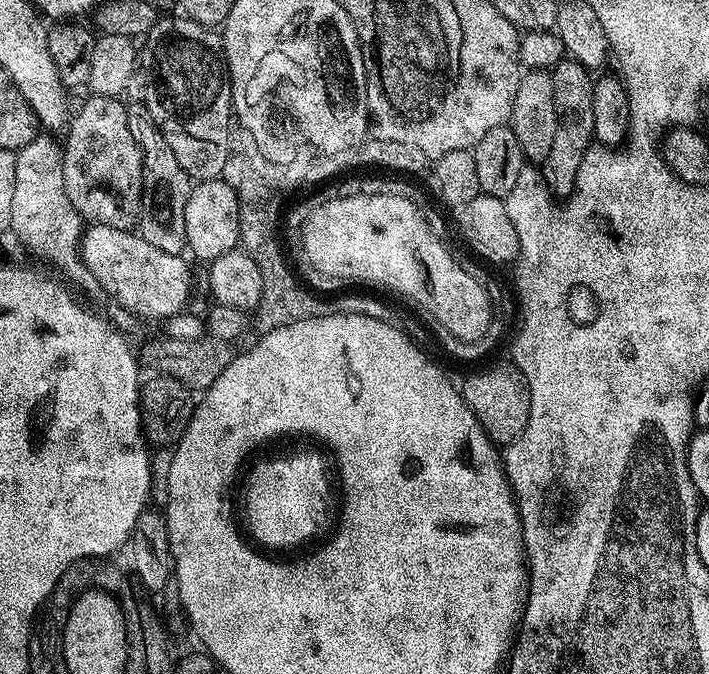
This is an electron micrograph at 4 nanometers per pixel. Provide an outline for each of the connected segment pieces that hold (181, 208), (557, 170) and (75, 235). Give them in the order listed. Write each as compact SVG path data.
M129 103L127 109L130 134L134 134L134 142L140 144L140 150L144 154L144 189L140 195L138 234L143 240L150 242L150 246L166 250L166 254L184 256L188 247L186 202L192 193L194 181L186 170L182 170L182 162L174 158L174 150L170 150L148 107Z
M565 58L551 69L554 82L554 106L558 116L558 130L554 130L554 146L542 161L542 179L556 198L567 198L576 188L578 166L594 144L594 76L578 61Z
M38 134L16 152L11 233L26 247L63 266L68 275L80 278L86 266L83 261L76 261L75 250L79 240L81 243L86 222L66 190L61 145L44 135L48 134Z

